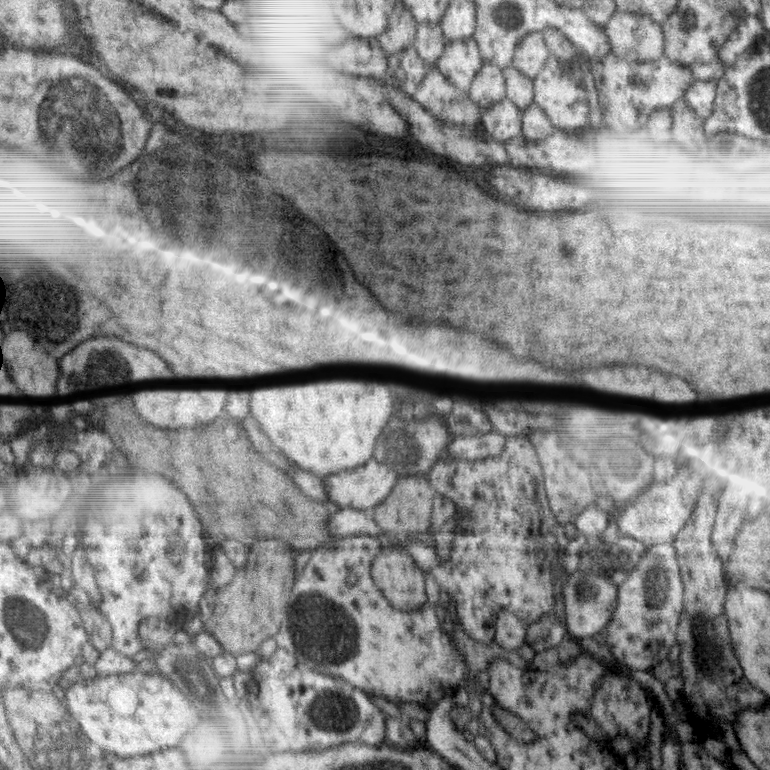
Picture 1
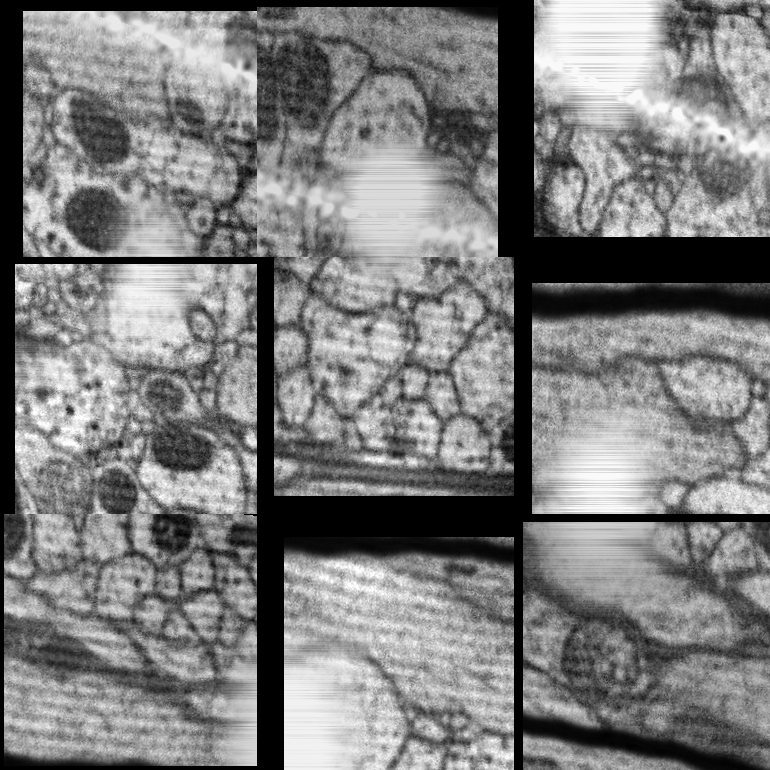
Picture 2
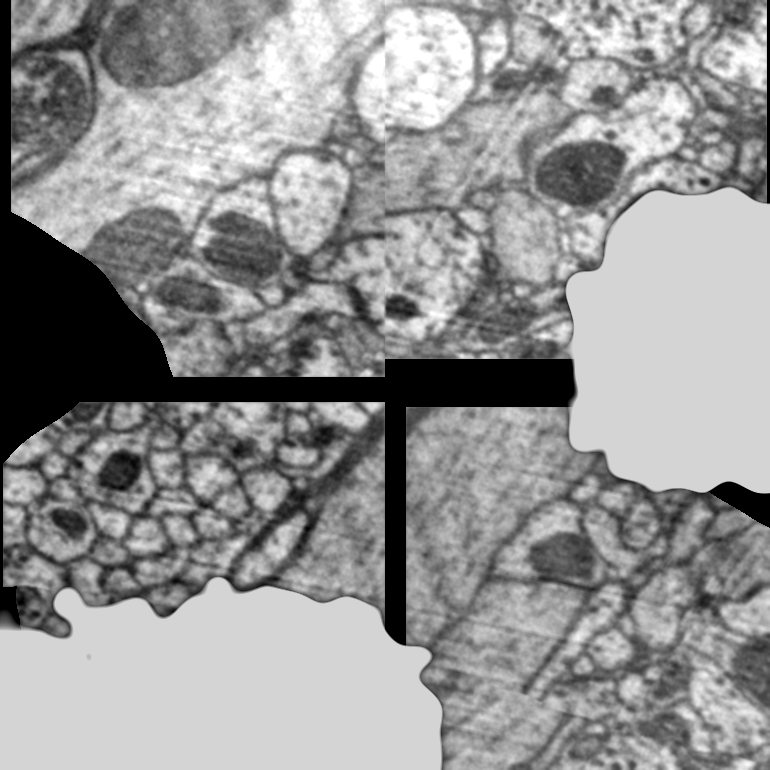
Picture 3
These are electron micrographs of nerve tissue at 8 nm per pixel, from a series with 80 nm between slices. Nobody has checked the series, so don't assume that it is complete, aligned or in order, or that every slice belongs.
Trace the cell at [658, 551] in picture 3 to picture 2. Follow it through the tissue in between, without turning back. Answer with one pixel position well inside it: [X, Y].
[754, 429]

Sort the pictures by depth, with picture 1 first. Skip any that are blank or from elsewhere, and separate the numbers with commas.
1, 3, 2

